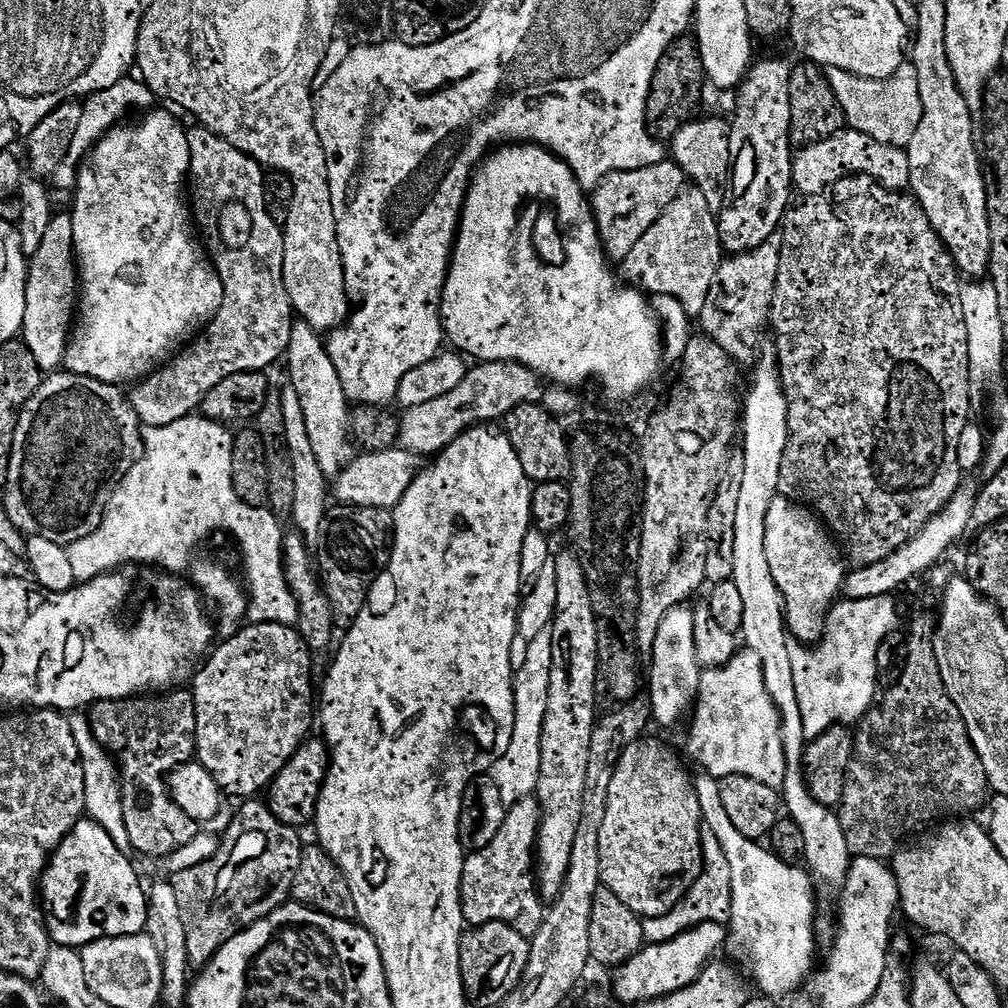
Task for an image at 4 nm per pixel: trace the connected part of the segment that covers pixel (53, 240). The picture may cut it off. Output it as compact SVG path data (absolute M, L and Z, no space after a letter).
M53 215L38 250L30 257L26 282L26 318L22 342L34 354L41 373L51 374L63 365L70 329L78 312L78 265L71 215Z

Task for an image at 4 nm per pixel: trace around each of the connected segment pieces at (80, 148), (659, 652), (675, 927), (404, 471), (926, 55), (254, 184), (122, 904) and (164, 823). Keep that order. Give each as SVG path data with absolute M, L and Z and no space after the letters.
M127 76L115 83L114 86L108 87L104 91L95 92L94 95L87 97L83 103L83 112L80 119L79 127L74 135L74 139L70 145L68 153L66 153L65 158L59 165L57 170L55 170L50 177L51 187L55 190L68 190L68 192L73 191L77 182L77 174L79 172L80 166L83 163L83 159L88 155L89 152L95 147L95 144L101 140L102 137L106 135L108 131L111 131L117 127L123 120L121 120L128 112L132 110L142 110L141 112L151 111L158 98L153 94L150 88L143 82L134 76Z
M691 607L675 608L670 610L670 614L666 614L666 618L662 618L662 626L658 626L650 652L652 652L650 707L655 723L676 724L684 715L684 719L689 715L696 692L700 688L702 669L694 650L694 622Z
M711 833L701 837L701 857L703 862L702 873L693 881L687 892L673 905L665 916L643 921L644 939L648 942L672 940L681 936L692 928L706 922L715 924L726 922L732 910L732 883L730 882L730 866L726 856L718 846L718 840Z
M399 446L387 448L381 452L364 452L353 458L335 476L330 484L330 492L341 504L353 504L356 508L392 510L404 497L421 467L421 457L415 456L414 453L407 452L405 448Z
M943 6L920 8L920 17L914 29L914 43L910 48L910 60L918 70L918 94L922 94L924 111L922 122L906 149L910 158L910 192L930 218L934 230L944 241L944 246L951 254L957 269L965 277L980 278L976 276L983 277L990 262L990 218L986 208L984 165L982 152L978 147L978 132L977 129L976 132L972 129L974 114L968 109L966 98L956 84L954 70L946 54L946 10Z
M198 126L198 158L192 158L190 169L190 211L199 235L200 232L204 235L203 243L224 287L224 297L216 316L191 343L131 389L132 409L144 428L170 426L170 422L193 415L218 382L239 372L268 370L279 356L281 359L288 351L294 313L284 285L284 230L278 220L268 213L264 175L265 169L253 156L230 146L230 142L208 128Z
M80 822L72 831L65 834L56 851L51 853L38 885L42 893L43 916L60 916L62 930L58 932L56 928L56 932L48 934L48 937L51 941L58 938L58 942L62 942L62 948L79 950L96 940L105 940L107 936L113 934L134 936L143 933L146 928L148 897L145 889L143 887L140 889L141 881L136 875L129 853L118 850L118 846L114 846L114 838L110 838L110 834L102 830L102 826L94 822L87 823Z
M172 690L167 694L141 694L127 700L99 700L98 703L91 705L90 711L87 713L94 738L100 745L102 745L102 747L108 749L109 753L114 757L115 763L118 765L120 802L122 804L122 814L124 815L124 822L126 824L126 834L130 836L132 852L136 854L140 851L140 828L168 828L168 832L148 832L148 836L160 836L160 840L164 840L164 836L172 836L174 837L176 845L190 842L190 840L198 833L197 821L194 821L187 816L187 814L182 811L174 801L172 801L172 796L168 793L168 781L166 777L169 773L175 771L177 766L189 763L189 761L196 755L196 707L194 706L194 698L192 697L191 691L176 691L180 690Z

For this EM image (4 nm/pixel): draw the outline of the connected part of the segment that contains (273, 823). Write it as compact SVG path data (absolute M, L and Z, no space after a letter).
M252 798L244 804L236 812L236 817L232 820L232 825L222 833L219 839L219 846L216 850L216 854L208 861L204 861L194 868L188 868L180 873L171 875L170 883L174 888L174 894L177 896L178 914L181 915L181 925L185 929L185 939L186 939L186 952L189 967L199 970L212 960L213 954L215 954L225 942L232 936L236 936L241 930L248 928L252 925L254 921L260 921L265 916L268 916L273 912L274 909L280 908L281 905L287 903L291 897L292 884L294 880L294 874L298 868L298 862L301 861L301 854L304 849L304 842L301 842L301 833L295 828L286 826L278 818L274 818L274 814L268 809L267 803L261 802L259 804L259 799Z

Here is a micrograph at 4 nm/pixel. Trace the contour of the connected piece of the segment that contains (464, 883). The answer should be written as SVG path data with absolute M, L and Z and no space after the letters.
M535 799L519 800L505 811L502 826L492 841L477 847L473 851L476 853L465 859L460 879L460 905L465 925L502 922L523 936L531 938L538 934L546 911L534 881L536 834L540 831L541 815Z

